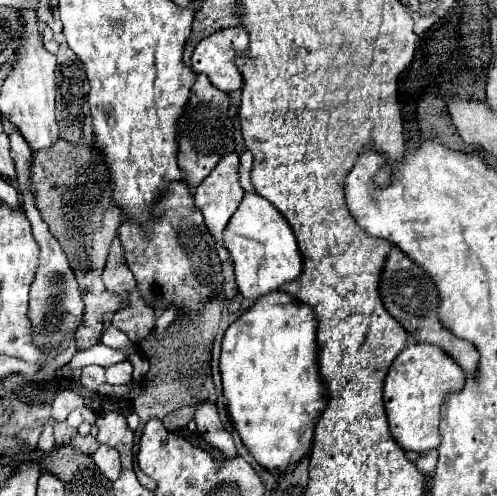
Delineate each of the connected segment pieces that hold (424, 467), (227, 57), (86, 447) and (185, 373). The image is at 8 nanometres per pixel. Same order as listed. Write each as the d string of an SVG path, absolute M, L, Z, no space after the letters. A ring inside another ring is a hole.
M430 450L426 454L422 454L418 460L416 460L416 466L422 474L434 474L436 470L436 460L438 460L438 452L436 450Z
M244 26L218 30L194 48L192 70L196 74L206 74L210 82L224 92L240 90L244 78L234 60L248 50L248 42L250 36Z
M80 434L72 436L70 440L64 440L62 444L72 446L72 448L76 448L76 450L84 452L84 454L94 454L94 452L96 452L96 448L100 446L100 442L98 442L94 436L80 436Z
M218 300L208 302L202 312L196 314L178 314L176 322L168 328L164 340L156 340L154 334L144 338L138 344L140 354L150 362L150 370L142 382L144 392L134 398L134 412L140 416L140 428L134 432L134 440L140 440L142 428L148 418L162 418L164 414L182 408L182 406L198 406L202 402L216 404L216 390L212 384L210 360L212 360L212 344L218 334L222 306Z

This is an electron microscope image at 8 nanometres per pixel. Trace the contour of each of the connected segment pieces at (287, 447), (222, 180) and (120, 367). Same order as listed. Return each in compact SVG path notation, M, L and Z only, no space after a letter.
M270 292L232 322L222 340L220 374L232 426L256 462L270 472L290 472L312 452L314 428L326 406L326 386L320 376L316 352L316 324L316 316L308 304L290 294Z
M232 152L224 156L194 194L194 202L202 210L206 226L216 242L222 242L222 232L244 196L238 182L238 164L238 154Z
M124 360L124 362L118 362L110 368L106 368L106 380L112 386L130 384L132 382L132 364L128 360Z

